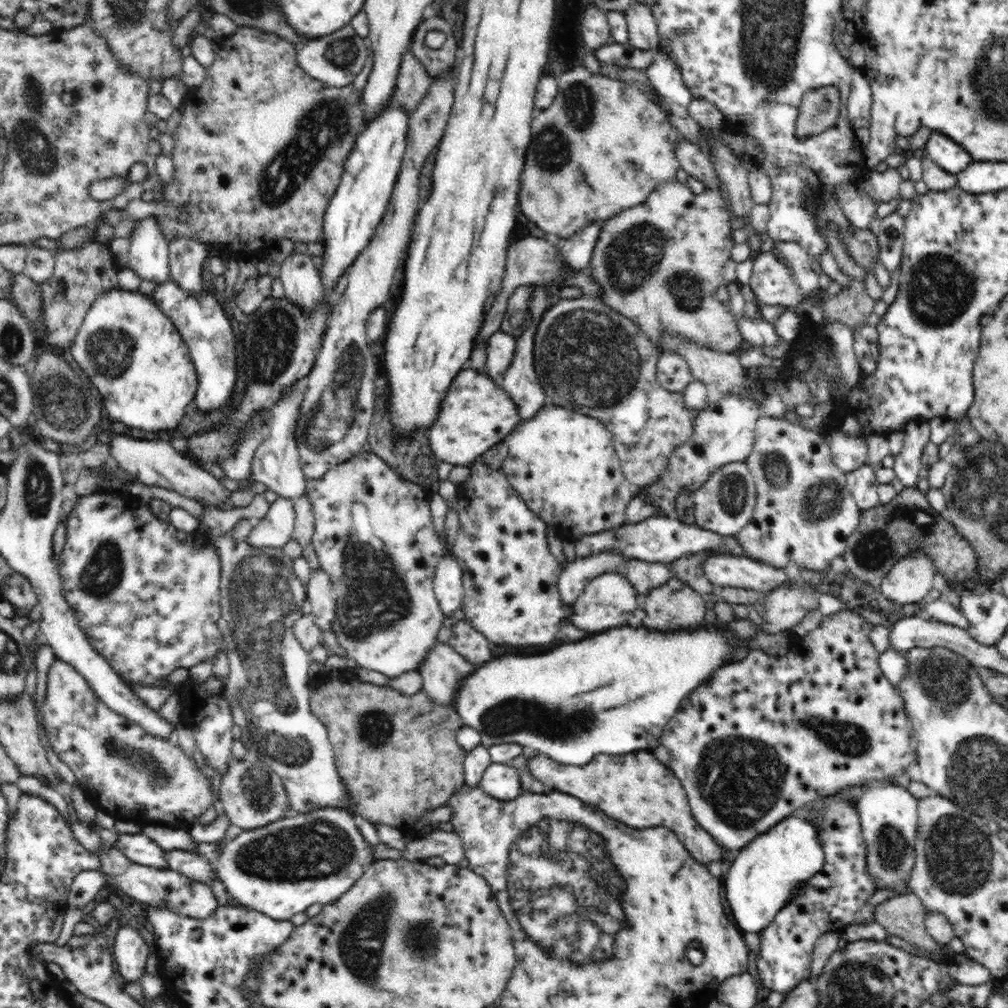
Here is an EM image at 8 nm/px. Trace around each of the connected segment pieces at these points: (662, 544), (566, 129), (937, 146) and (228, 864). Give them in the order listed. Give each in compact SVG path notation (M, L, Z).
M660 514L652 515L637 523L624 525L591 535L580 535L574 544L576 558L586 558L600 552L617 550L625 558L635 558L646 562L660 562L670 564L678 558L695 555L704 551L716 551L722 554L736 556L744 555L742 545L734 536L722 536L711 530L704 530L694 522L686 523L679 518L664 517Z
M578 66L578 68L573 68L570 72L557 77L556 82L558 92L552 104L544 110L536 110L531 119L532 140L527 149L524 170L521 174L518 204L521 205L522 213L531 222L534 222L540 230L544 230L548 234L556 234L556 236L564 239L572 236L576 231L593 221L603 222L624 209L640 206L660 184L676 178L676 172L681 168L680 161L677 158L676 142L682 140L683 136L672 127L672 124L666 118L666 112L656 102L648 99L638 88L628 85L620 79L613 79L600 73L594 74L588 68Z
M933 131L930 134L925 148L924 154L950 174L957 175L974 161L968 151L940 132Z
M322 807L304 814L293 813L286 815L284 818L267 824L267 826L260 829L244 830L237 838L228 841L223 846L222 854L218 856L218 862L214 865L216 874L224 884L224 887L226 887L228 894L238 902L240 907L246 907L264 913L274 920L290 920L294 914L304 912L306 908L312 906L312 904L322 904L323 906L326 906L326 904L334 904L345 893L348 893L348 890L350 890L352 886L355 886L356 882L359 882L358 878L360 878L360 876L366 872L366 869L368 869L376 860L373 848L371 848L369 843L365 842L358 826L355 824L355 817L356 816L353 813L348 813L346 810L338 809L336 807Z

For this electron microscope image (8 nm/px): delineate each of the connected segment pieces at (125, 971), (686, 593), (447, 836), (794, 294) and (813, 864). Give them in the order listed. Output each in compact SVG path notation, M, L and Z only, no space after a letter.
M132 919L131 923L120 927L113 941L113 963L121 983L140 982L150 955Z
M672 576L664 586L646 594L644 624L660 632L694 630L704 621L706 609L702 594Z
M432 831L422 838L408 843L403 852L403 859L408 861L440 857L448 865L460 865L465 858L463 842L454 832Z
M768 247L752 259L749 285L760 303L792 308L804 300L792 271L778 261Z
M790 815L772 830L750 841L744 849L736 852L736 858L732 860L722 883L735 925L743 934L758 934L770 926L775 914L801 894L810 878L822 870L825 861L819 828L800 816Z

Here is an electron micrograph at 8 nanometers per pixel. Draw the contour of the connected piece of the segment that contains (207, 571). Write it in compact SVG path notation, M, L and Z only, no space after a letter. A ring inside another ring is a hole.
M102 492L86 494L78 497L71 513L66 519L66 544L60 553L58 560L58 573L62 579L64 587L64 597L74 614L77 617L80 629L86 633L90 644L97 653L100 653L110 666L119 674L123 680L131 684L141 684L142 686L156 687L158 680L168 678L174 670L178 668L190 669L200 662L214 660L218 650L224 650L225 644L222 640L222 633L217 626L217 621L221 618L220 606L220 574L222 574L222 564L216 552L216 546L206 538L204 532L198 530L194 533L187 533L178 530L168 520L158 519L149 509L148 505L140 504L132 499L128 502L118 496L106 495Z

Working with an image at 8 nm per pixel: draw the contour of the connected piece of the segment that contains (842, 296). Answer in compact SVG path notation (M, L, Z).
M853 278L849 287L843 287L836 296L823 303L823 322L839 320L850 330L866 324L875 301L868 295L864 281Z

